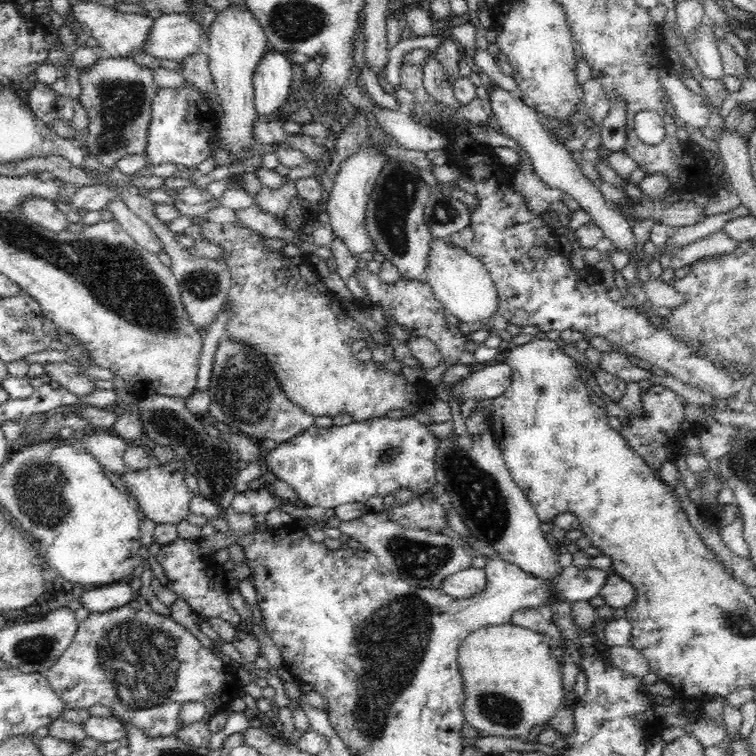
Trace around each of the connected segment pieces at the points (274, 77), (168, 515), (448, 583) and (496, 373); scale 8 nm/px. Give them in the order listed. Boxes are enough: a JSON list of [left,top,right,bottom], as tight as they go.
[[253,51,292,117],[114,464,194,524],[440,567,487,600],[452,361,511,403]]

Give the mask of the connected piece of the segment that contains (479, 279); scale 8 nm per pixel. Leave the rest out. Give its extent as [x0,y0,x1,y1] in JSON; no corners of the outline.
[424,238,496,323]

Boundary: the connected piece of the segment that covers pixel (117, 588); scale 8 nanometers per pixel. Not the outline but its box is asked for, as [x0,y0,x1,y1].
[81,582,137,613]

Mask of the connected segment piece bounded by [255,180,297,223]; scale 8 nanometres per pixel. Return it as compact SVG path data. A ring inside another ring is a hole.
M286 180L280 188L262 188L256 196L255 204L258 204L266 214L270 214L270 216L286 223L284 216L286 216L287 209L296 194L294 180Z

